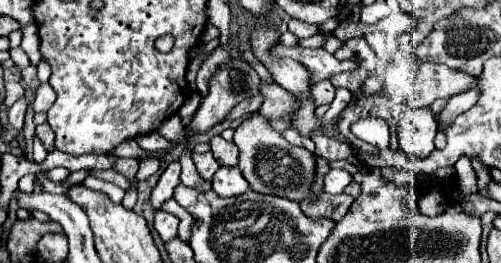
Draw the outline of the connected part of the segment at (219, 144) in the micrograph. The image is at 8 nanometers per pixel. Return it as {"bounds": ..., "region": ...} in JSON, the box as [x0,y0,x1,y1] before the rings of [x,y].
{"bounds":[211,135,239,167],"region":[[[221,135],[211,139],[211,151],[213,151],[213,157],[219,161],[219,165],[225,165],[225,167],[237,165],[237,159],[239,159],[237,145],[231,141],[225,141]]]}

